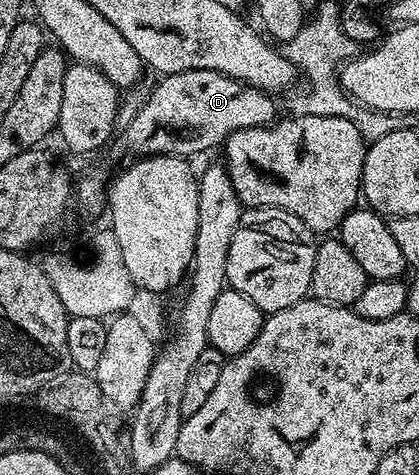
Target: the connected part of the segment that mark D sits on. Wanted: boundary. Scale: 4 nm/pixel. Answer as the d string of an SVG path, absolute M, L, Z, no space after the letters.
M182 71L169 73L159 78L160 82L152 89L148 102L128 121L128 126L119 130L114 145L124 153L133 153L133 158L142 157L183 157L192 159L195 153L204 153L207 149L223 146L234 131L250 127L271 125L277 120L276 105L271 96L255 89L253 85L242 83L233 77L222 75L218 71Z

